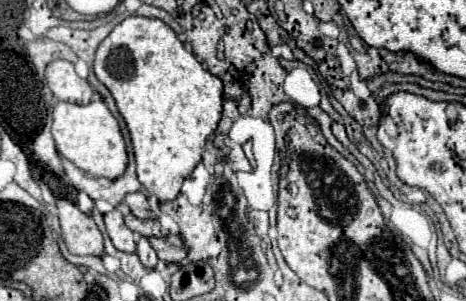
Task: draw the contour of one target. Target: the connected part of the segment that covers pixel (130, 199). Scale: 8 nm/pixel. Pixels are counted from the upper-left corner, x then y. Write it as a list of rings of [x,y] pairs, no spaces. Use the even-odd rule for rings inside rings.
[[[134,192],[134,194],[126,194],[126,200],[124,200],[124,204],[132,210],[132,214],[134,216],[138,216],[138,218],[158,218],[158,214],[150,208],[150,204],[148,204],[148,198],[142,194],[142,192]]]

